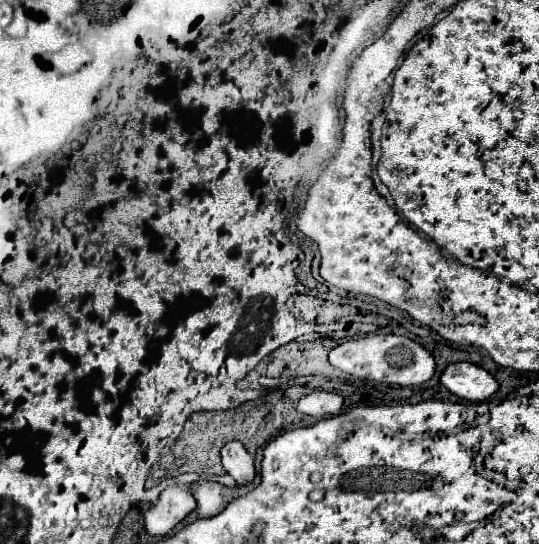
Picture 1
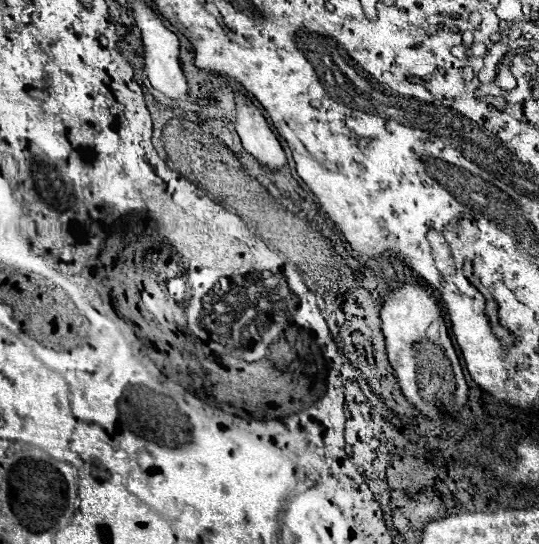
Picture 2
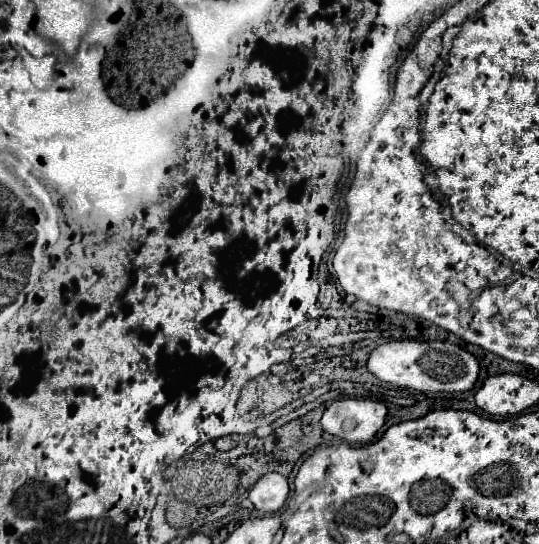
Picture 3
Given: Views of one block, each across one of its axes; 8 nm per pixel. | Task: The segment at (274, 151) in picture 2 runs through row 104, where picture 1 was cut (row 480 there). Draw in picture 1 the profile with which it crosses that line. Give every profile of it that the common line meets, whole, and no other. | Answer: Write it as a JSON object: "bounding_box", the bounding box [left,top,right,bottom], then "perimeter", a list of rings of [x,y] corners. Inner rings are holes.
{"bounding_box":[222,442,256,484],"perimeter":[[[228,442],[222,448],[222,466],[238,484],[252,484],[256,478],[254,456],[240,442]]]}

